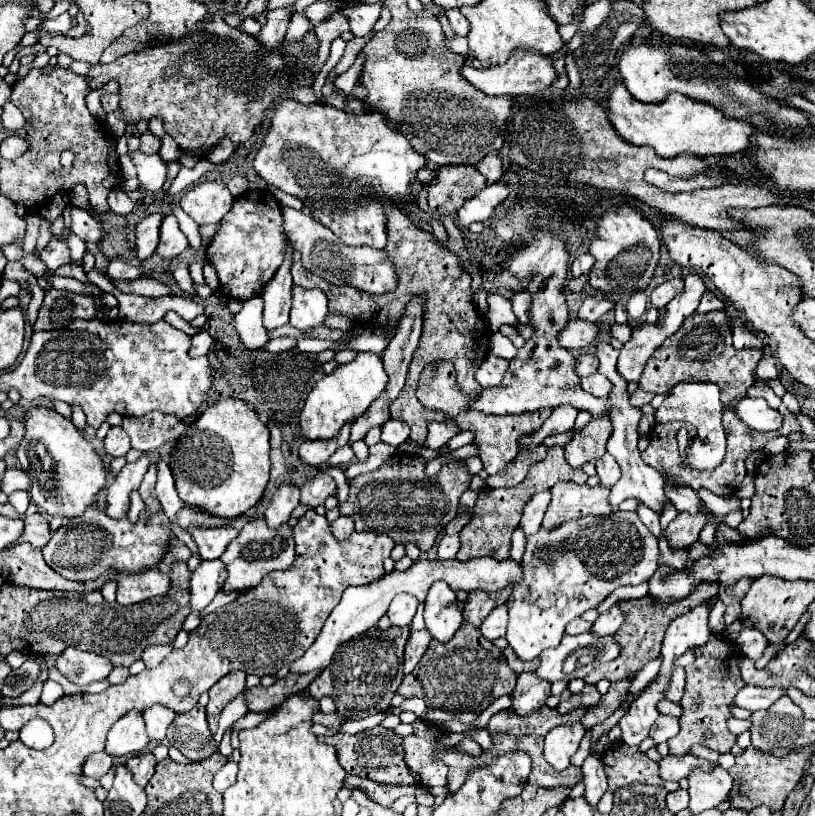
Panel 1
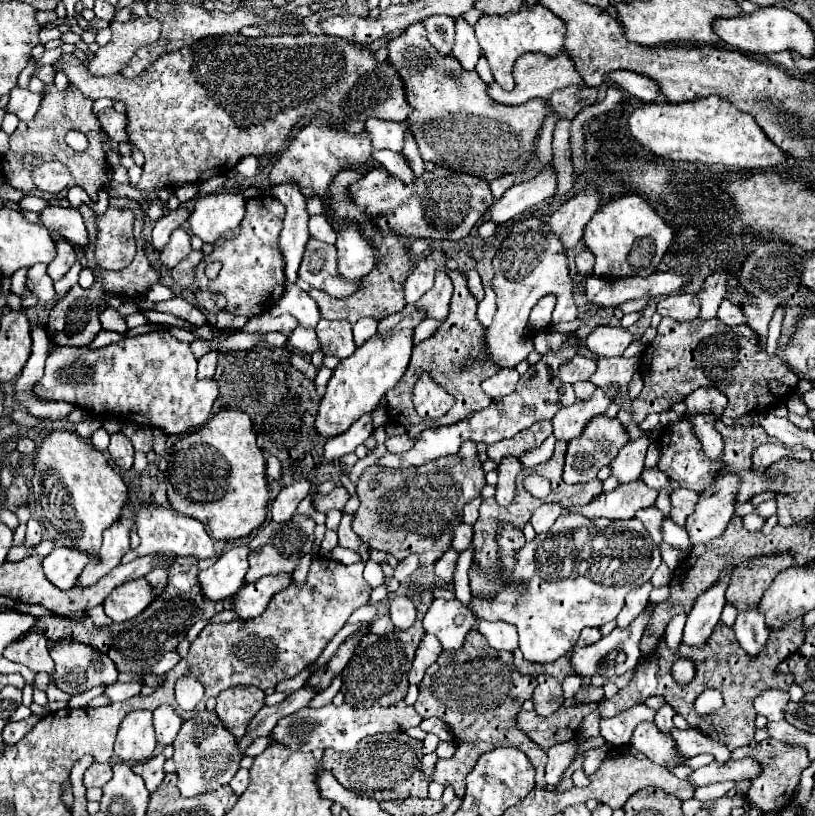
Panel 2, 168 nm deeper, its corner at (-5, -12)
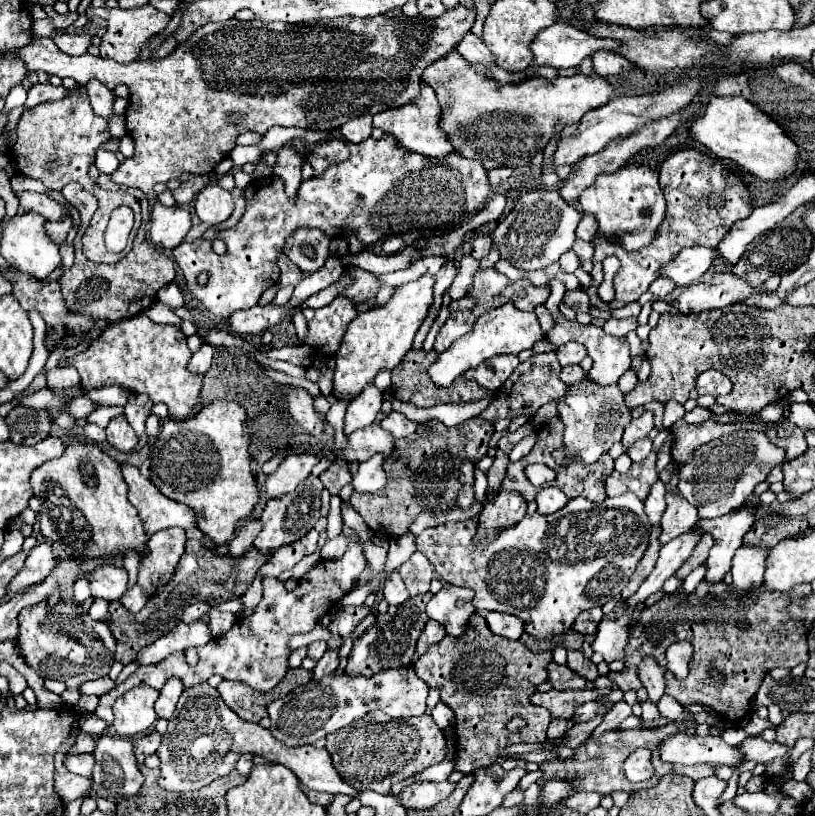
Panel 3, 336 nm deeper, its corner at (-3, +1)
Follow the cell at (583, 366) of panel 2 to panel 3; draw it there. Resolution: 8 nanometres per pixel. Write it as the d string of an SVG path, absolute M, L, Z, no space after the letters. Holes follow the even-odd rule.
M568 342L568 344L564 344L564 346L560 346L560 348L556 350L556 356L558 356L560 366L580 364L580 362L586 358L586 350L584 350L584 346L580 346L578 342Z

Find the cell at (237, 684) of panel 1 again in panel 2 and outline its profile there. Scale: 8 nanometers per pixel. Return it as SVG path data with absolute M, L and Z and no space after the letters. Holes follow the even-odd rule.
M236 685L226 691L222 691L216 703L216 713L222 719L224 727L228 731L234 731L234 735L244 737L248 723L254 719L254 715L264 705L264 693L256 687Z

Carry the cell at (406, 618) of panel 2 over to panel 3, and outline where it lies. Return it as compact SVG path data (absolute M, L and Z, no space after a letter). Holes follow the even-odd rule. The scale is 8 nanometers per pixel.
M394 570L386 580L384 580L384 600L388 604L394 604L394 606L400 606L404 604L406 600L410 598L400 574Z

